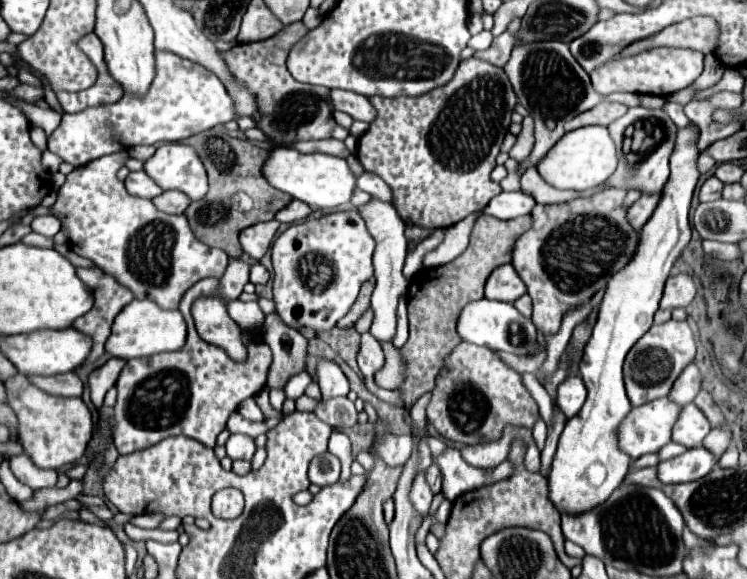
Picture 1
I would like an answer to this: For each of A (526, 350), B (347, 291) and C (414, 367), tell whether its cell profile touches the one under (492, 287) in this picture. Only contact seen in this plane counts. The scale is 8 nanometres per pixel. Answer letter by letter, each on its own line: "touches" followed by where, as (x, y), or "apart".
A: touches (498, 300)
B: apart
C: touches (490, 274)

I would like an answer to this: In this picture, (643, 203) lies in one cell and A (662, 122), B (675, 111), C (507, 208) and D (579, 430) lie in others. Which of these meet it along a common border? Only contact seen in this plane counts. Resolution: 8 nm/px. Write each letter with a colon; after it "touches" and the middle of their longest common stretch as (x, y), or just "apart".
A: touches (651, 194)
B: apart
C: apart
D: touches (653, 211)

